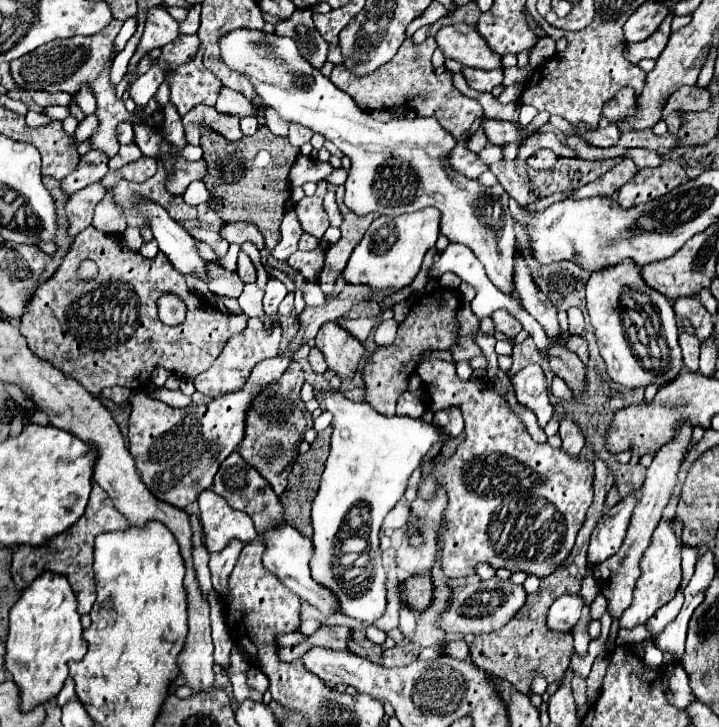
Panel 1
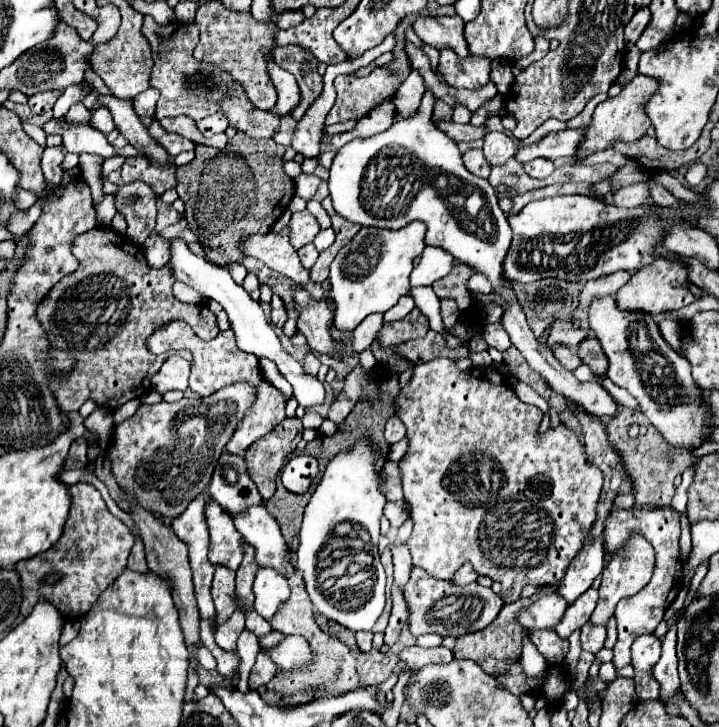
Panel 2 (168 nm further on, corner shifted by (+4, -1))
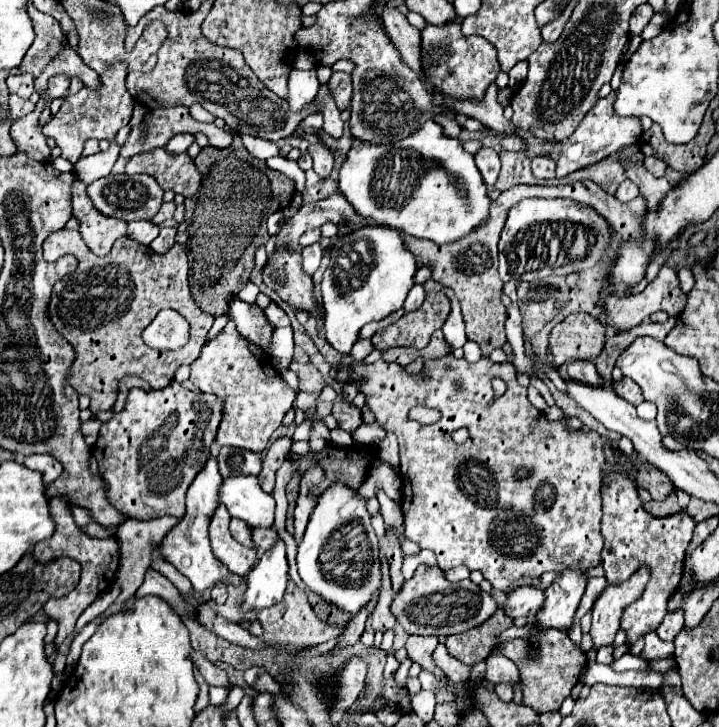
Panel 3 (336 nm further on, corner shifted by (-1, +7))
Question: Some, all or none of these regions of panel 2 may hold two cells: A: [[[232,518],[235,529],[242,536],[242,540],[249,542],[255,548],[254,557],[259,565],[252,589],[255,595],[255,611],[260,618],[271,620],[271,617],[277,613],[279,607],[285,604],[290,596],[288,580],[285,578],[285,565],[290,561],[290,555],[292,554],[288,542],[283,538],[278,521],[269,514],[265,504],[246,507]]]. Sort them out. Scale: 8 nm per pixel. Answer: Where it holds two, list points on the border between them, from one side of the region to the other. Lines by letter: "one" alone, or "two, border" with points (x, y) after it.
A: two, border (259, 566), (271, 566), (280, 573), (285, 574)

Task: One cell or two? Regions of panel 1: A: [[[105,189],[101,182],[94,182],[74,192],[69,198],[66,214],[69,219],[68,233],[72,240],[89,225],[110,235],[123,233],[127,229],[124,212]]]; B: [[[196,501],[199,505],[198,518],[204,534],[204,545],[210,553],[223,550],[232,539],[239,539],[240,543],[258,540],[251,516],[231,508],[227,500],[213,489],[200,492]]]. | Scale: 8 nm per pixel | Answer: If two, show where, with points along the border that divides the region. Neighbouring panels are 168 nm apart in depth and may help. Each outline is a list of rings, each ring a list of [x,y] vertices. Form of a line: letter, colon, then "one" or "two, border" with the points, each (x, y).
A: two, border (106, 193), (94, 206), (91, 218), (92, 224)
B: one

